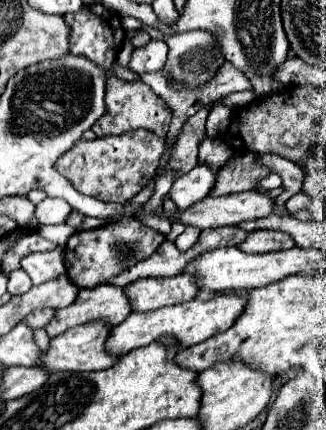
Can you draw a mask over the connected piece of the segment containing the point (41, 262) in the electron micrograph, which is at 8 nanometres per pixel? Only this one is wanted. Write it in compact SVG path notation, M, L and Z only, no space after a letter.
M57 247L54 251L31 253L22 259L22 269L28 273L32 283L58 279L60 275L68 273L68 261L64 250Z

